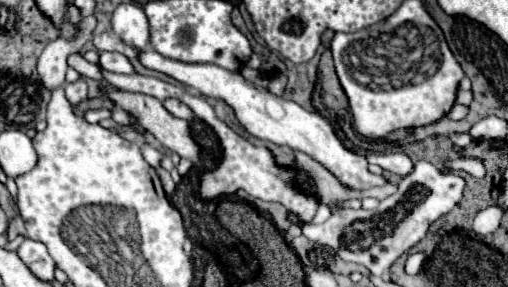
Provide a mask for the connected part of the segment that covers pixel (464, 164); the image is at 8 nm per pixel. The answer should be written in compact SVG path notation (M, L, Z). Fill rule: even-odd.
M458 158L458 160L448 160L444 162L446 170L466 170L468 174L472 174L474 178L484 178L486 168L482 164L482 160L478 158Z

